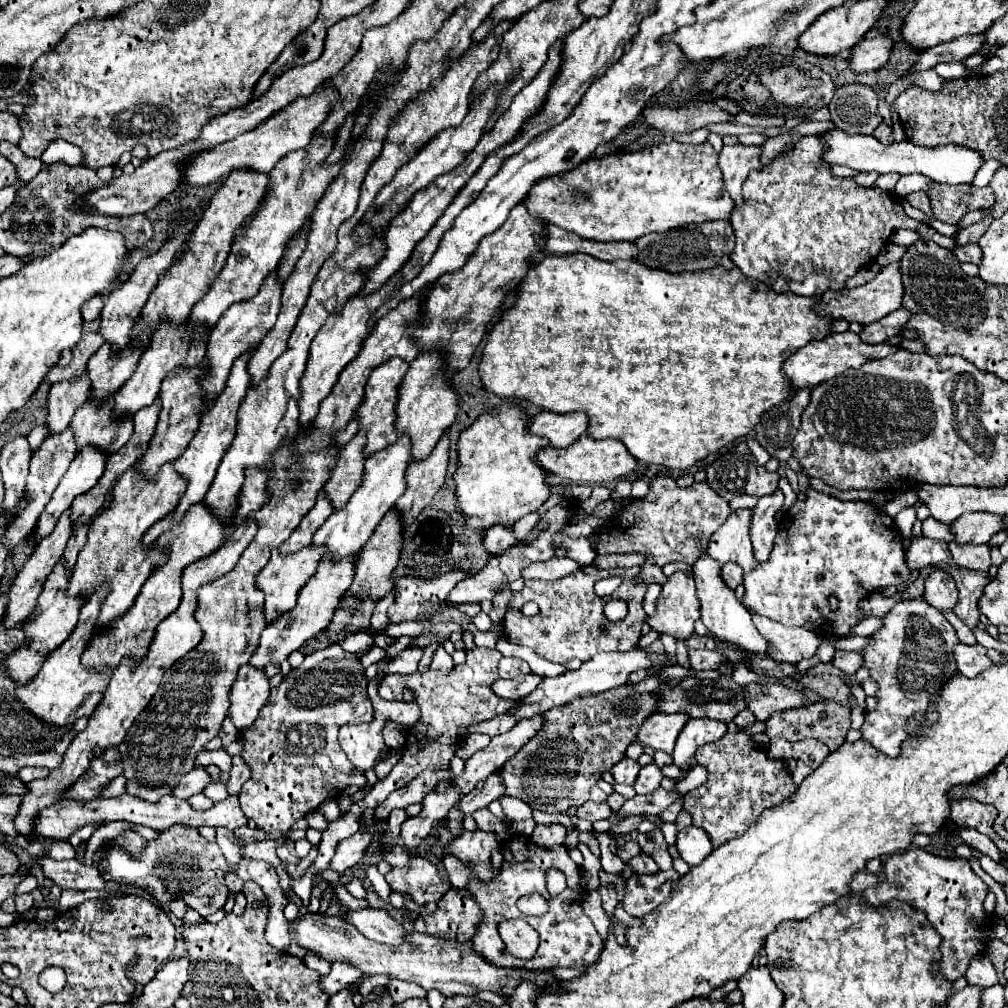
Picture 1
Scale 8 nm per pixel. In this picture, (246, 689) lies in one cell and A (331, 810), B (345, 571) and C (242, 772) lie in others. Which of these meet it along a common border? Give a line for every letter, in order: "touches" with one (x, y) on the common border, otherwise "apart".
A: apart
B: touches (255, 666)
C: apart

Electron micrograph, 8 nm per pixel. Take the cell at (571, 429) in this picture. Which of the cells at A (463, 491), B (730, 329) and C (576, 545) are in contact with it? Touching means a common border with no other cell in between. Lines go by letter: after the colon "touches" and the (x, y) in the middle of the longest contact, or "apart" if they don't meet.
A: touches (537, 434)
B: touches (572, 412)
C: apart

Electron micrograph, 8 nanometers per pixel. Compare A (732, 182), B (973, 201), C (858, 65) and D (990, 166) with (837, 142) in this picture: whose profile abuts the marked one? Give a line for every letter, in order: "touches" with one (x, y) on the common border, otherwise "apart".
A: apart
B: touches (952, 184)
C: apart
D: touches (976, 172)

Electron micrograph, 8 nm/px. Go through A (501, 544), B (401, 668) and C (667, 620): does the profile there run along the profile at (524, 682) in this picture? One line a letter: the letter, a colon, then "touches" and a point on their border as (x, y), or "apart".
A: apart
B: apart
C: apart

